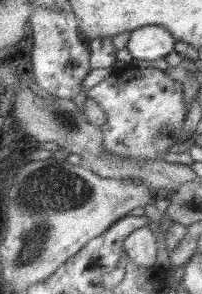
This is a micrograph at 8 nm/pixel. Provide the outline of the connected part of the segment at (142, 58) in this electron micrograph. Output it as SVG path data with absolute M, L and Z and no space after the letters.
M142 26L130 31L125 48L136 63L162 65L175 41L165 27Z

